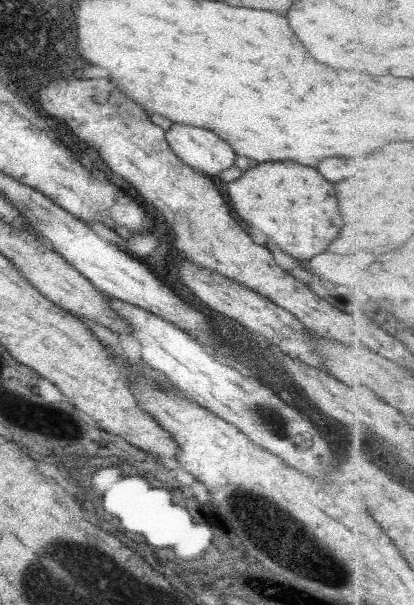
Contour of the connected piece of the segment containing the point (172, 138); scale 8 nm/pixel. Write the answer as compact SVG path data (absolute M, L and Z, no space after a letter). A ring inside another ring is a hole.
M172 123L165 131L165 141L172 154L202 175L218 176L234 162L228 143L203 128Z

